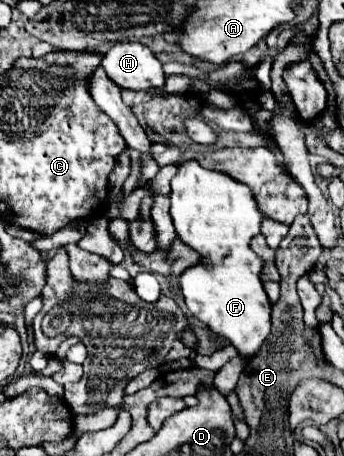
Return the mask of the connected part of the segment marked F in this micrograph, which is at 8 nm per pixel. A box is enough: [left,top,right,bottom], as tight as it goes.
[170,159,271,359]

